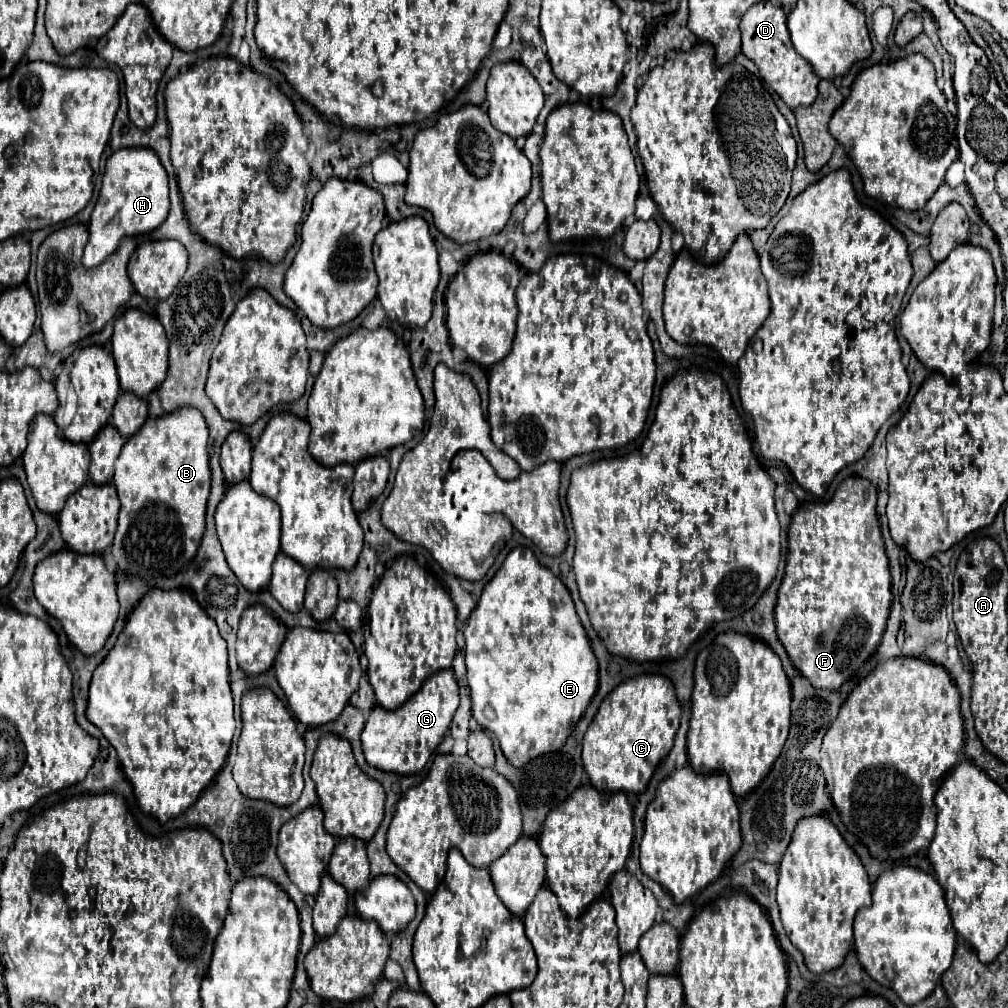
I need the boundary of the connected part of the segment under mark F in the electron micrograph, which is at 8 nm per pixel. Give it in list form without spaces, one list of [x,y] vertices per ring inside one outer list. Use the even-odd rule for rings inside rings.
[[[848,477],[840,483],[834,497],[826,505],[806,503],[802,507],[798,507],[796,513],[792,515],[792,523],[790,523],[790,529],[788,529],[786,573],[784,573],[780,591],[778,591],[778,599],[776,599],[776,607],[774,607],[774,621],[776,621],[778,639],[784,645],[786,653],[790,655],[790,661],[800,671],[800,675],[810,679],[810,683],[814,683],[814,687],[818,687],[818,689],[838,689],[844,681],[848,681],[862,667],[862,663],[876,651],[876,647],[878,647],[878,643],[884,635],[884,629],[886,629],[886,621],[888,621],[888,613],[890,613],[890,605],[892,605],[892,593],[890,593],[888,557],[886,557],[886,551],[884,551],[884,539],[882,539],[882,533],[880,533],[876,503],[878,503],[878,491],[868,479]]]

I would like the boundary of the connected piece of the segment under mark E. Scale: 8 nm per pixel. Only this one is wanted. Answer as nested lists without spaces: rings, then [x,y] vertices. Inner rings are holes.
[[[516,547],[508,553],[498,573],[484,587],[478,605],[466,623],[464,639],[472,717],[480,727],[498,737],[506,759],[514,767],[522,767],[534,757],[560,749],[596,693],[598,663],[576,615],[570,591],[536,561],[532,549]]]

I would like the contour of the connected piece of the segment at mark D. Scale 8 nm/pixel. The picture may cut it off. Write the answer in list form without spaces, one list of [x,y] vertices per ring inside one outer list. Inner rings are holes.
[[[760,1],[752,5],[740,23],[742,31],[742,53],[756,63],[760,69],[762,79],[780,95],[780,99],[790,107],[796,109],[800,105],[812,105],[818,95],[818,77],[812,71],[810,63],[806,63],[792,47],[790,33],[786,27],[786,13],[780,5],[770,1]]]

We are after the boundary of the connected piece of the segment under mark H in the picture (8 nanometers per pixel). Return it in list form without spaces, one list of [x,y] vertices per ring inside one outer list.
[[[144,147],[120,149],[112,153],[106,161],[100,197],[88,225],[90,241],[84,249],[82,265],[84,267],[100,265],[108,255],[114,253],[124,235],[138,235],[152,231],[154,227],[158,227],[158,223],[162,223],[162,219],[166,219],[168,211],[170,211],[168,179],[164,167],[160,165],[158,155],[152,149]]]

